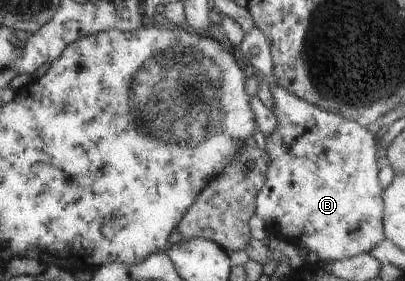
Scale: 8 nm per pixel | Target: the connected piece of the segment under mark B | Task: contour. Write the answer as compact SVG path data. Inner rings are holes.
M253 26L249 33L243 35L239 51L246 55L251 67L259 71L260 77L268 84L273 99L271 113L277 119L276 127L264 137L264 151L269 157L269 163L265 181L254 199L255 215L265 221L267 227L273 225L273 219L279 221L283 215L287 215L287 223L299 223L299 227L295 227L295 233L299 235L297 245L313 252L317 257L317 263L331 263L357 254L367 254L369 249L373 249L385 238L382 228L383 189L377 180L378 170L375 163L377 134L371 133L366 126L345 119L341 114L327 112L299 99L285 87L279 87L273 77L268 41L257 27Z

